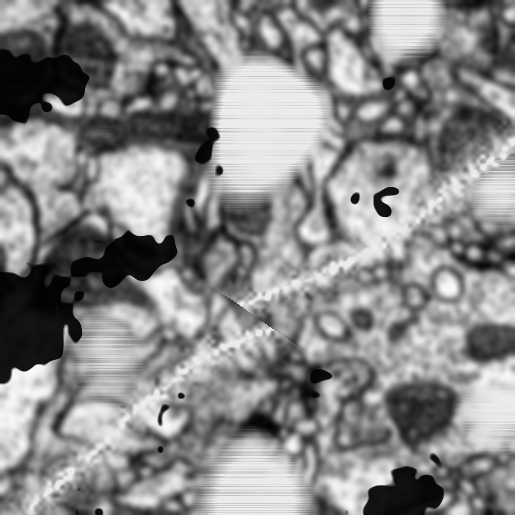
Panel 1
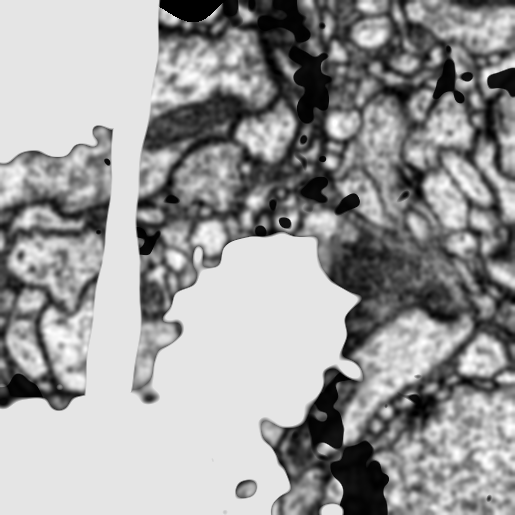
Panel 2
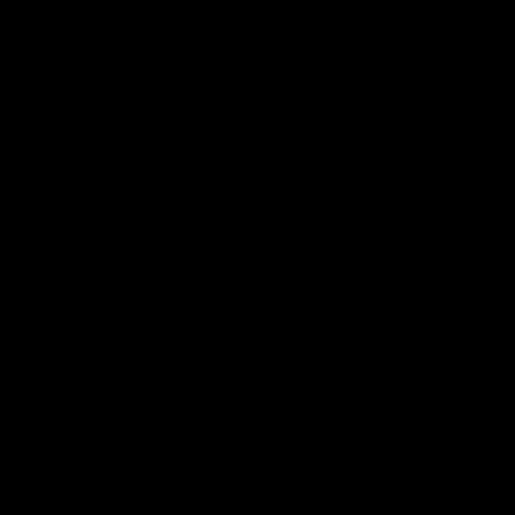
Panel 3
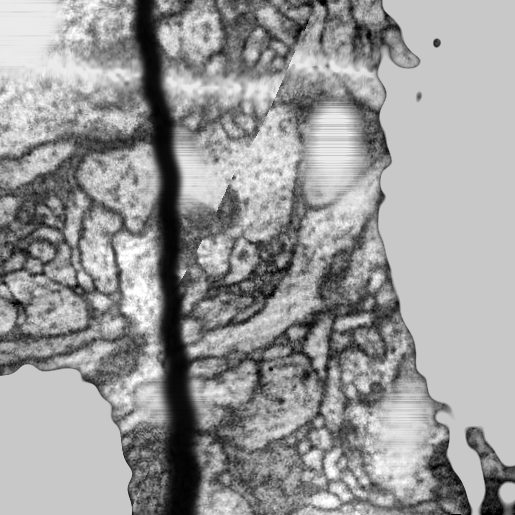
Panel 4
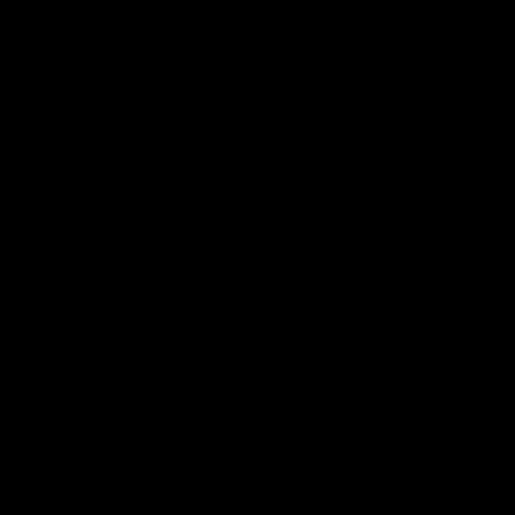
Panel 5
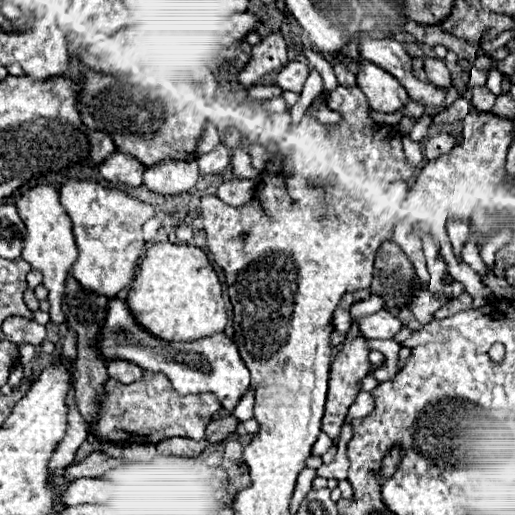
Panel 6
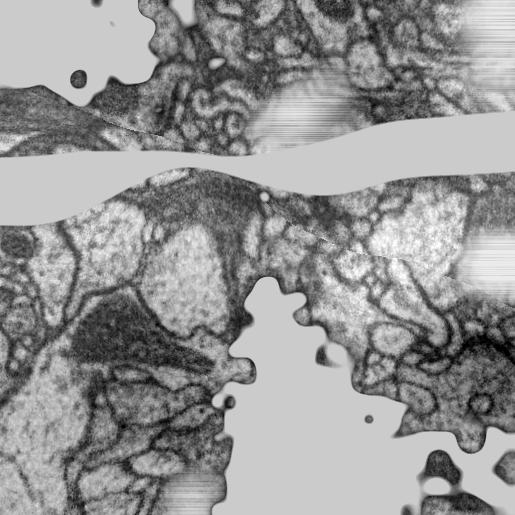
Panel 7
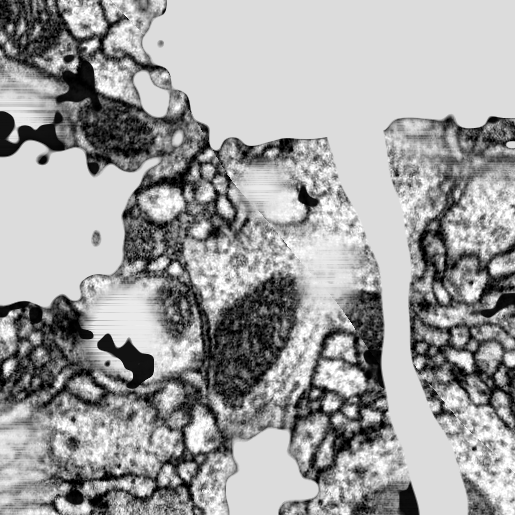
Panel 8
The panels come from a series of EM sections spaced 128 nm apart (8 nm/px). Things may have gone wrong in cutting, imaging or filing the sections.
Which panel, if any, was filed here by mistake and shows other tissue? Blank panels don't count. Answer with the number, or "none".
none

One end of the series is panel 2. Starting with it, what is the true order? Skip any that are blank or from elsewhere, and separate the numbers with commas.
2, 4, 1, 7, 6, 8

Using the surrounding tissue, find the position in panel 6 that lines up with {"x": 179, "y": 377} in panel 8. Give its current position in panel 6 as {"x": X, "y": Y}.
{"x": 202, "y": 338}

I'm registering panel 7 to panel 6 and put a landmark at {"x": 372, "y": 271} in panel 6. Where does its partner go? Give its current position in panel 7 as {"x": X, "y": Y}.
{"x": 370, "y": 281}

